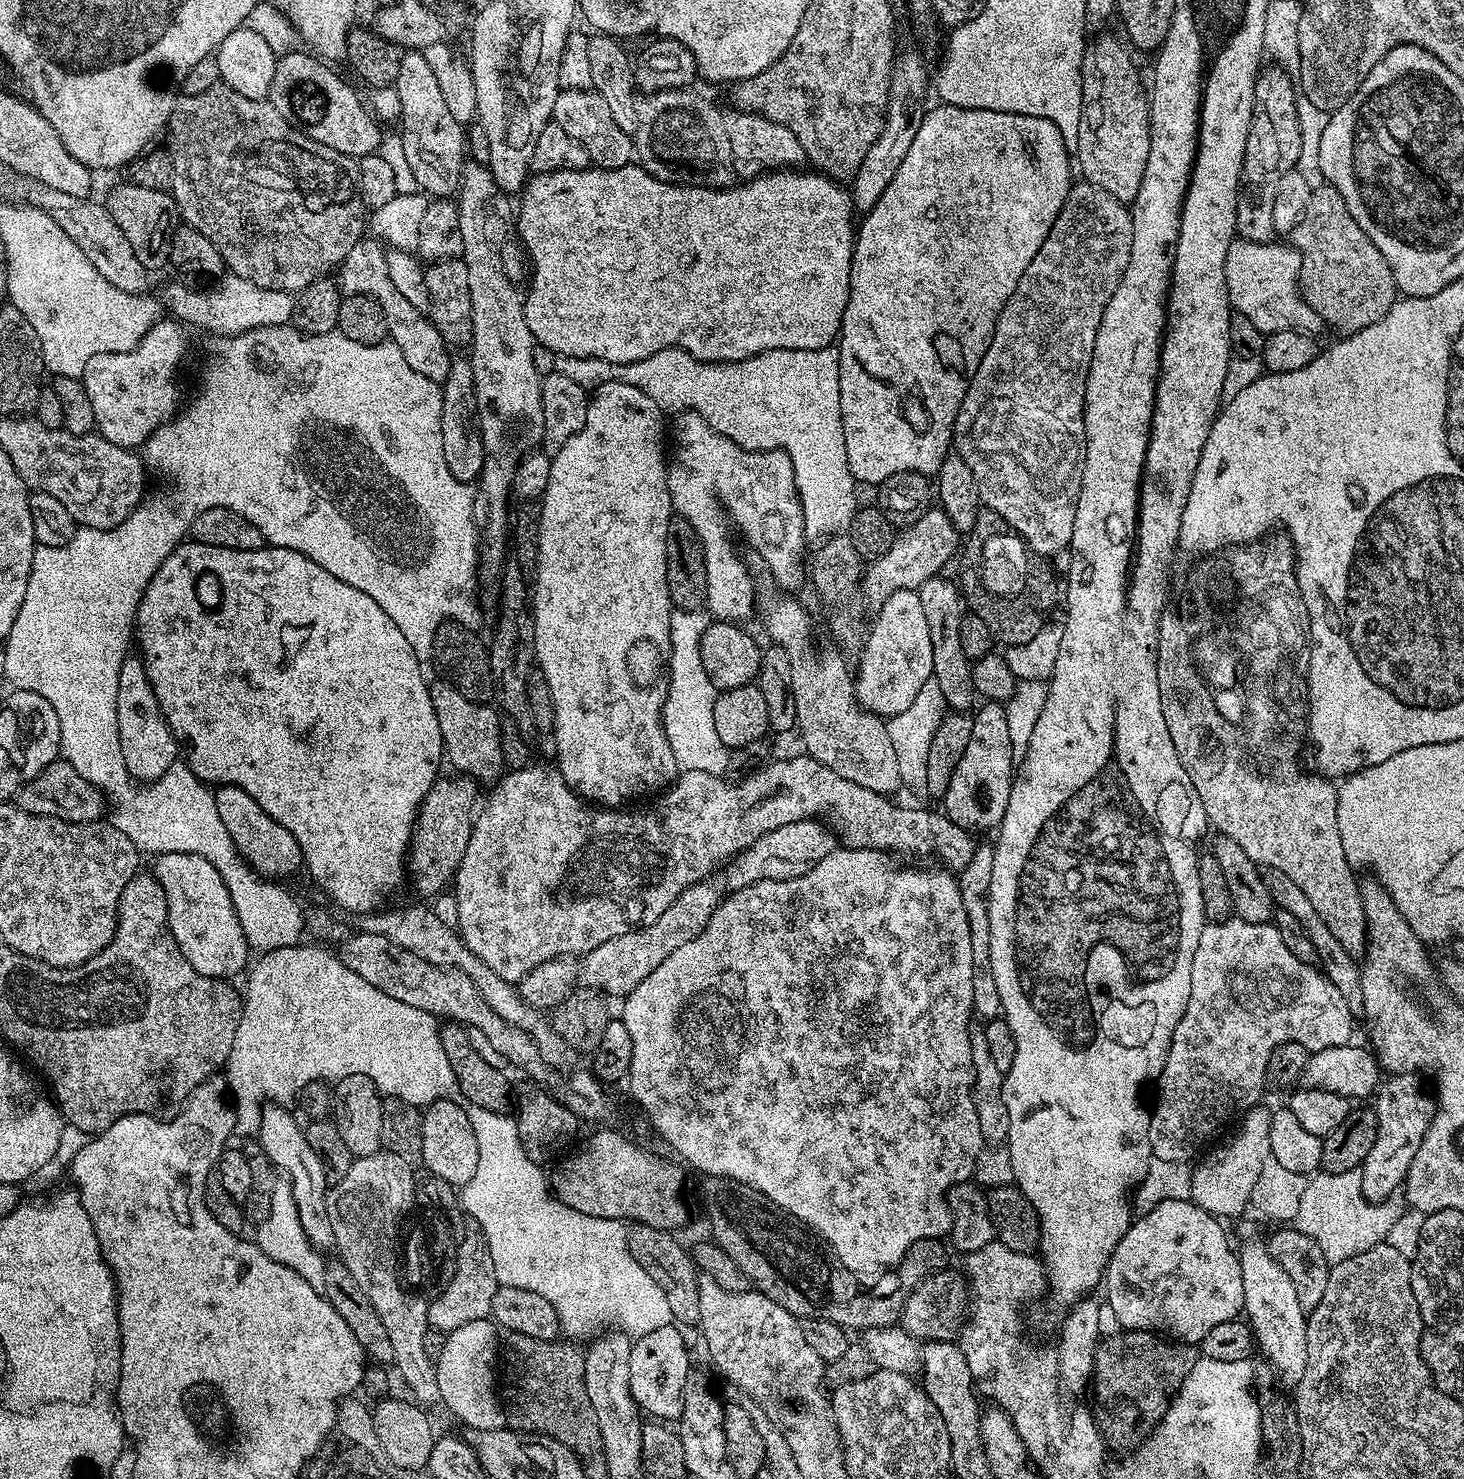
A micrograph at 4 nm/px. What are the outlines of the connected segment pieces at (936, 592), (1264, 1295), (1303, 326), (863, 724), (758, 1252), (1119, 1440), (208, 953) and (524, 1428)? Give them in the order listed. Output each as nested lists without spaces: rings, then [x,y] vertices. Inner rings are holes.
[[[943,575],[932,576],[926,582],[922,582],[918,590],[926,623],[930,625],[930,650],[934,650],[932,679],[936,680],[942,689],[942,698],[949,709],[967,713],[977,703],[978,697],[972,677],[972,661],[966,658],[966,650],[962,650],[961,624],[962,618],[966,615],[966,608],[960,605],[959,590],[944,579]]]
[[[1249,1239],[1244,1244],[1245,1248],[1241,1247],[1238,1252],[1242,1270],[1243,1311],[1252,1326],[1259,1351],[1264,1351],[1263,1359],[1268,1361],[1278,1374],[1279,1383],[1285,1389],[1292,1390],[1302,1378],[1302,1374],[1306,1374],[1308,1317],[1306,1309],[1298,1302],[1298,1290],[1290,1274],[1286,1274],[1286,1270],[1282,1270],[1282,1266],[1274,1262],[1267,1243],[1258,1239]]]
[[[1239,238],[1226,250],[1226,290],[1229,305],[1239,315],[1250,318],[1265,334],[1281,332],[1319,333],[1322,321],[1300,295],[1300,256],[1291,243],[1250,242]]]
[[[771,587],[759,593],[758,616],[760,612],[764,619],[764,628],[772,639],[769,641],[790,654],[796,728],[800,732],[801,742],[804,743],[803,751],[822,762],[822,766],[830,766],[834,774],[842,774],[846,782],[858,782],[858,786],[866,786],[866,790],[874,790],[880,796],[891,797],[896,794],[892,792],[899,793],[902,788],[902,773],[898,771],[898,754],[890,743],[887,723],[873,712],[866,711],[858,702],[854,676],[850,671],[850,664],[848,668],[847,662],[843,660],[845,657],[835,647],[815,648],[812,645],[812,616],[796,601],[797,597],[779,587]]]
[[[704,1176],[701,1181],[700,1204],[704,1207],[704,1216],[712,1231],[711,1239],[722,1246],[722,1250],[726,1250],[726,1254],[730,1254],[730,1258],[734,1258],[738,1266],[742,1266],[755,1291],[769,1296],[771,1300],[778,1302],[778,1306],[782,1306],[782,1310],[800,1320],[826,1318],[826,1322],[834,1322],[845,1329],[851,1324],[867,1325],[869,1322],[875,1322],[881,1328],[891,1328],[899,1321],[900,1312],[904,1308],[903,1291],[888,1292],[885,1296],[879,1296],[876,1292],[863,1292],[860,1289],[863,1288],[861,1281],[850,1270],[846,1270],[846,1266],[842,1266],[842,1262],[832,1253],[824,1239],[802,1221],[795,1220],[789,1212],[783,1212],[774,1202],[770,1202],[770,1198],[725,1176]]]
[[[1121,1330],[1107,1337],[1096,1349],[1090,1385],[1100,1407],[1094,1412],[1094,1419],[1105,1445],[1109,1449],[1139,1448],[1162,1422],[1173,1397],[1199,1359],[1197,1345],[1169,1342],[1155,1332]]]
[[[162,852],[155,860],[156,865],[150,872],[166,894],[170,930],[186,962],[190,962],[198,974],[219,980],[233,978],[240,971],[243,973],[250,964],[250,949],[246,934],[242,934],[242,926],[238,926],[238,914],[234,914],[234,902],[222,882],[222,874],[214,870],[202,854]]]
[[[509,1332],[503,1337],[502,1400],[506,1405],[506,1424],[518,1432],[535,1432],[538,1436],[549,1436],[552,1440],[562,1442],[577,1456],[588,1458],[599,1453],[601,1447],[598,1414],[594,1414],[594,1406],[590,1406],[590,1394],[586,1394],[584,1352],[576,1349],[579,1347],[575,1343],[560,1343],[556,1340],[530,1338],[527,1334],[517,1332]]]

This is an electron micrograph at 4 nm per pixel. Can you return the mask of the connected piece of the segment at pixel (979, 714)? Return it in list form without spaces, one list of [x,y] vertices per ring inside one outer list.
[[[981,703],[972,716],[970,742],[966,742],[966,754],[962,754],[958,766],[954,766],[950,786],[944,791],[943,811],[955,824],[961,824],[963,828],[976,834],[986,831],[987,828],[999,829],[1006,814],[1006,806],[1010,802],[1010,790],[1014,779],[1012,767],[1014,761],[1010,746],[1010,725],[1006,722],[1004,704]]]

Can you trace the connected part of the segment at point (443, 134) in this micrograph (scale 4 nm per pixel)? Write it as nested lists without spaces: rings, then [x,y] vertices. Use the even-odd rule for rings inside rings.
[[[408,50],[401,55],[400,69],[394,87],[401,103],[399,138],[406,150],[406,162],[410,162],[410,170],[414,170],[417,185],[429,197],[451,197],[460,183],[462,140],[461,137],[460,140],[456,137],[458,131],[456,119],[454,114],[450,114],[442,98],[438,78],[434,78],[423,51]]]

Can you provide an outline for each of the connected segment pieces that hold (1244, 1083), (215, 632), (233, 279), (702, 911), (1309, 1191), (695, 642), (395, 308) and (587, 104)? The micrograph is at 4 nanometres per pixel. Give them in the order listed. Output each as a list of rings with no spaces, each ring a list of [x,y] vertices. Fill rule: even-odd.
[[[1235,918],[1224,920],[1220,924],[1205,923],[1198,938],[1198,950],[1194,950],[1194,966],[1190,970],[1190,998],[1186,1002],[1182,1022],[1178,1022],[1178,1026],[1174,1030],[1174,1038],[1168,1051],[1166,1066],[1154,1084],[1154,1089],[1156,1088],[1156,1105],[1153,1103],[1150,1108],[1152,1113],[1150,1118],[1150,1146],[1152,1147],[1153,1157],[1162,1162],[1191,1161],[1197,1155],[1196,1147],[1207,1136],[1214,1135],[1223,1124],[1230,1123],[1232,1119],[1235,1121],[1248,1109],[1257,1107],[1261,1103],[1260,1095],[1266,1092],[1264,1082],[1266,1066],[1270,1062],[1270,1054],[1279,1044],[1297,1040],[1299,1044],[1306,1046],[1306,1050],[1310,1054],[1318,1050],[1326,1050],[1330,1046],[1342,1046],[1353,1039],[1352,1024],[1354,1024],[1354,1018],[1350,1014],[1350,1006],[1346,1006],[1346,1001],[1342,999],[1342,994],[1338,994],[1334,982],[1330,982],[1319,967],[1306,962],[1298,962],[1298,958],[1294,958],[1294,954],[1290,954],[1290,950],[1286,950],[1286,945],[1282,943],[1282,938],[1278,934],[1275,923],[1255,924],[1254,922],[1246,922]]]
[[[181,542],[164,559],[142,594],[134,617],[134,640],[140,643],[138,652],[144,661],[148,681],[158,698],[158,706],[183,755],[184,752],[188,755],[188,768],[194,770],[194,774],[209,786],[233,784],[244,788],[246,794],[250,794],[250,798],[254,798],[258,806],[262,806],[262,810],[274,818],[274,822],[286,826],[286,830],[294,834],[294,842],[298,842],[306,872],[308,868],[313,882],[337,904],[337,909],[345,908],[355,914],[377,911],[383,905],[380,903],[400,883],[405,883],[412,826],[424,796],[438,779],[440,760],[442,764],[446,756],[438,714],[434,714],[428,693],[429,681],[424,680],[424,672],[420,669],[421,657],[410,650],[410,642],[406,642],[402,630],[394,626],[386,610],[382,610],[382,606],[378,606],[370,594],[362,594],[362,590],[346,586],[346,582],[334,578],[330,570],[322,570],[318,562],[289,548],[265,546],[254,550],[230,550]]]
[[[233,275],[225,278],[218,292],[192,292],[186,285],[172,282],[158,296],[159,303],[167,311],[169,309],[177,321],[208,330],[213,335],[240,335],[250,329],[288,324],[291,321],[295,304],[295,297],[291,293],[266,290]]]
[[[705,878],[696,884],[691,884],[652,924],[645,924],[626,934],[618,934],[618,938],[610,938],[610,942],[602,942],[594,950],[585,952],[580,964],[579,979],[583,987],[593,989],[605,997],[620,996],[626,998],[638,985],[643,982],[678,946],[686,946],[710,922],[714,910],[718,910],[722,899],[722,891],[712,878]]]
[[[1358,1170],[1344,1171],[1342,1174],[1319,1171],[1309,1179],[1302,1198],[1312,1200],[1312,1212],[1308,1212],[1312,1225],[1306,1230],[1308,1236],[1314,1238],[1330,1266],[1383,1243],[1390,1228],[1406,1212],[1405,1203],[1399,1197],[1392,1196],[1384,1201],[1365,1198]]]
[[[673,611],[668,634],[670,655],[666,660],[668,696],[664,699],[664,733],[671,743],[670,750],[676,754],[677,769],[706,770],[706,774],[718,776],[727,773],[730,750],[714,730],[714,702],[718,689],[706,678],[702,666],[700,639],[709,623],[707,611]]]
[[[376,238],[360,239],[346,254],[346,258],[338,265],[338,287],[341,293],[350,296],[369,296],[382,310],[382,318],[386,318],[388,327],[388,340],[396,344],[402,350],[402,358],[412,369],[418,370],[426,378],[433,380],[435,384],[443,385],[444,380],[450,374],[454,356],[450,354],[450,346],[438,334],[438,330],[432,325],[431,319],[423,311],[415,309],[406,297],[394,286],[393,279],[387,270],[387,256],[385,247]]]
[[[566,88],[560,91],[558,98],[554,98],[554,110],[552,120],[574,142],[586,150],[589,161],[597,168],[621,168],[634,160],[634,140],[629,133],[622,131],[618,127],[618,122],[614,122],[614,117],[610,115],[610,106],[606,106],[598,93],[586,88]]]

